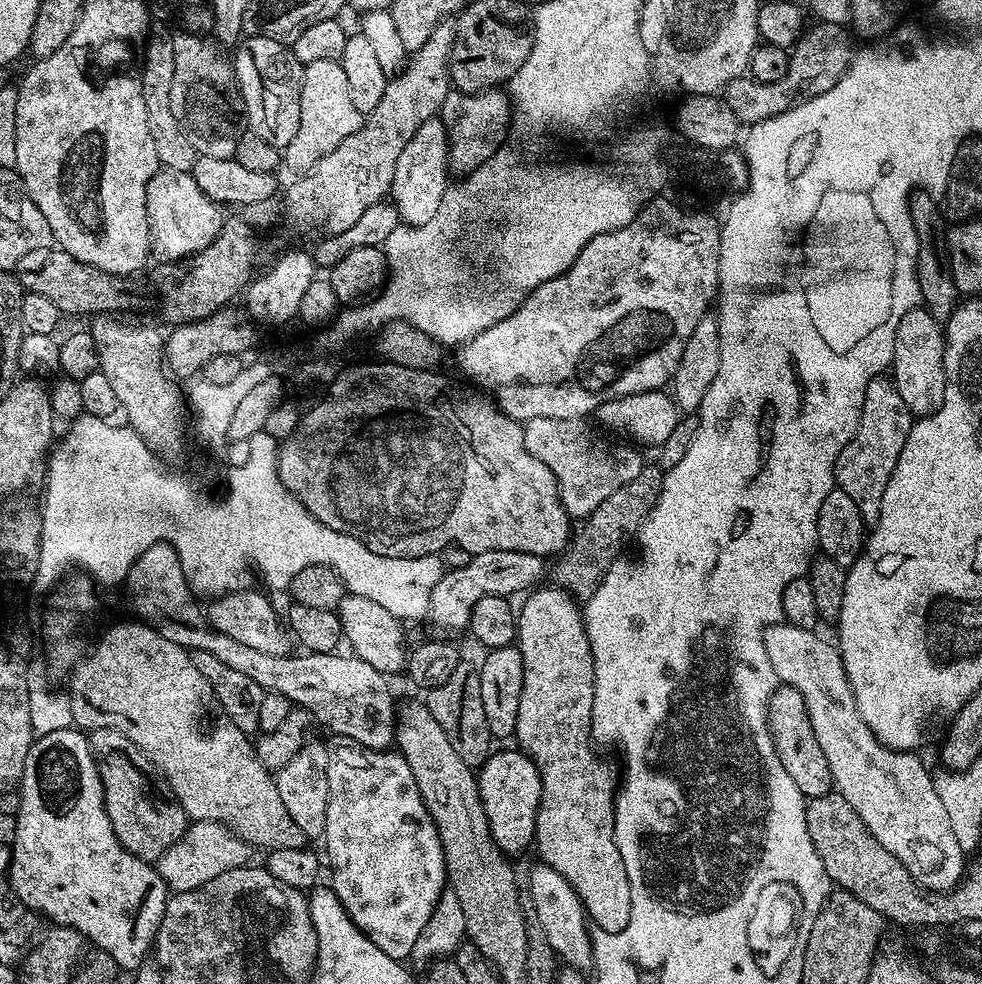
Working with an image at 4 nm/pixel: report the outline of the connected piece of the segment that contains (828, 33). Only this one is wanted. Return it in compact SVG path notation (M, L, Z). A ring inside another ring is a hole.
M816 22L796 41L790 52L790 66L778 82L758 82L751 75L745 74L728 83L722 93L724 103L734 110L741 125L751 126L766 118L774 118L783 112L789 112L795 104L809 100L818 94L826 94L838 78L846 72L854 55L853 37L849 29L842 24L825 24Z

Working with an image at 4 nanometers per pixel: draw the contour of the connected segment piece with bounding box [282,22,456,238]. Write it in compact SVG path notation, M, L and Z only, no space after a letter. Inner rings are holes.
M440 23L424 45L407 57L404 67L399 69L398 74L389 79L386 94L382 94L378 106L374 106L374 110L363 117L360 129L350 134L350 138L338 142L338 146L334 146L330 154L323 156L311 170L297 179L300 180L297 184L289 186L288 193L282 196L283 215L298 231L309 232L312 238L342 234L342 230L350 230L350 226L354 226L354 222L362 218L365 210L370 210L370 206L374 206L391 193L394 166L398 166L398 154L406 150L406 142L414 138L414 130L418 130L422 122L439 113L442 102L450 90L448 59L455 33L456 29L451 23Z

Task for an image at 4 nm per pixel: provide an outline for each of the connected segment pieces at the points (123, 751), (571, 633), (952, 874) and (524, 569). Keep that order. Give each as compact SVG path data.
M109 728L91 729L90 743L92 757L96 759L98 774L102 778L106 814L110 818L110 826L114 826L118 842L139 860L156 861L170 850L170 846L174 846L174 842L184 837L190 823L187 814L155 775L143 776L140 773L139 766L132 761L129 742L121 732Z
M551 586L552 588L537 587L529 591L523 597L524 605L518 608L518 619L516 622L516 634L518 637L518 647L522 654L524 663L524 677L522 678L522 702L518 702L518 726L514 737L519 751L525 752L534 762L534 766L540 775L542 782L542 798L538 806L538 818L536 819L536 838L534 841L534 852L537 852L539 859L545 864L549 864L562 874L573 885L580 899L583 900L584 911L590 917L591 923L602 932L621 932L628 925L630 918L630 882L626 878L626 870L622 862L622 854L616 845L616 831L614 830L614 814L616 813L616 793L618 791L618 772L608 764L603 764L598 757L592 753L594 741L592 738L592 703L594 702L594 662L592 661L592 651L588 635L584 629L584 614L581 605L573 597L569 596L563 588Z
M787 622L770 624L764 630L764 645L781 685L798 690L810 714L822 754L830 766L832 787L862 818L874 837L910 874L921 888L934 892L951 892L957 888L966 871L966 849L958 846L946 806L938 798L933 773L919 760L916 752L893 752L862 722L846 670L842 666L840 649L823 640L819 631L799 628Z
M486 550L477 552L465 560L468 561L458 565L457 568L449 567L430 594L427 619L433 620L438 627L445 628L448 632L468 628L470 614L474 610L474 602L478 602L478 598L487 596L512 598L515 597L515 592L524 594L535 589L543 581L540 579L546 576L546 568L544 572L545 557L522 554L518 550Z

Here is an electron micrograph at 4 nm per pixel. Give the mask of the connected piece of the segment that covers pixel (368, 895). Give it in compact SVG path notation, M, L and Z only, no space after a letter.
M345 736L331 739L326 744L328 801L322 843L332 863L332 893L382 954L407 961L446 887L438 830L399 751L367 748Z

